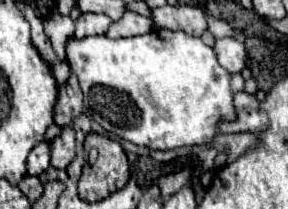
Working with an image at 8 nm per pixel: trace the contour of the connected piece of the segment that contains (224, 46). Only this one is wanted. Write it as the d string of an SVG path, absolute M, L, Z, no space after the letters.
M222 38L222 40L216 40L214 48L216 48L220 64L230 74L242 72L242 68L246 66L246 56L248 56L244 42L240 42L236 38Z

